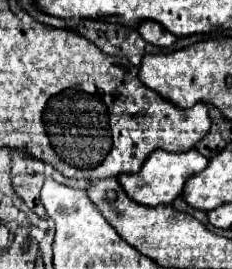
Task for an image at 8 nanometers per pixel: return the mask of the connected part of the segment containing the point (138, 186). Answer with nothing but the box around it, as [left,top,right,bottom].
[117,148,207,206]

